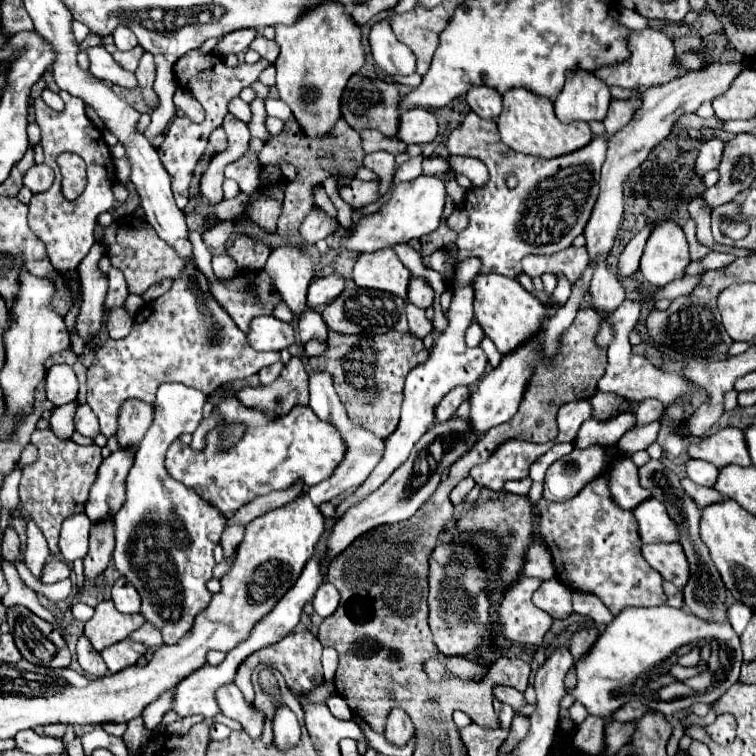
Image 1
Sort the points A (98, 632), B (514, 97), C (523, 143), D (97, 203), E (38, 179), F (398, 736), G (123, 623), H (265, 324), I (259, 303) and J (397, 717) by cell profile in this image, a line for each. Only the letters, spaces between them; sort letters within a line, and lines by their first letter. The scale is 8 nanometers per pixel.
A G
B C
D
E
F J
H
I

